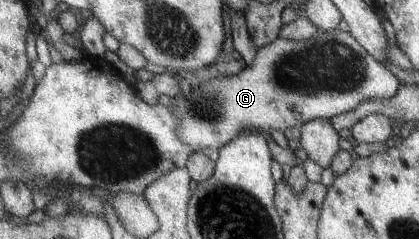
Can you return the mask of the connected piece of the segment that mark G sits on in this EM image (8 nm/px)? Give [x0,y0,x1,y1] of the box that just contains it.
[169,29,401,152]

